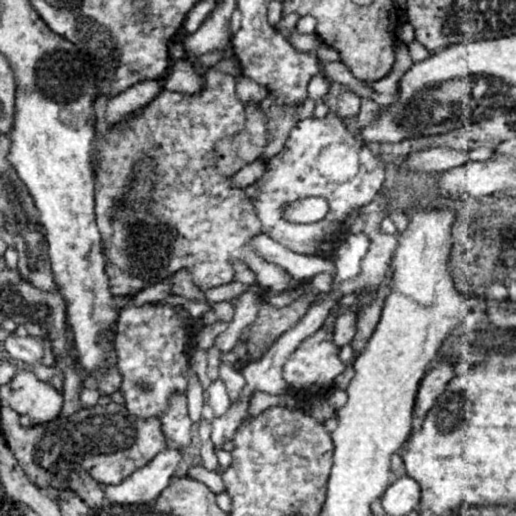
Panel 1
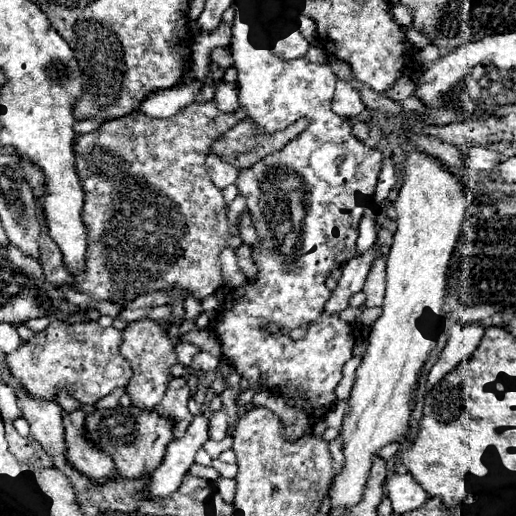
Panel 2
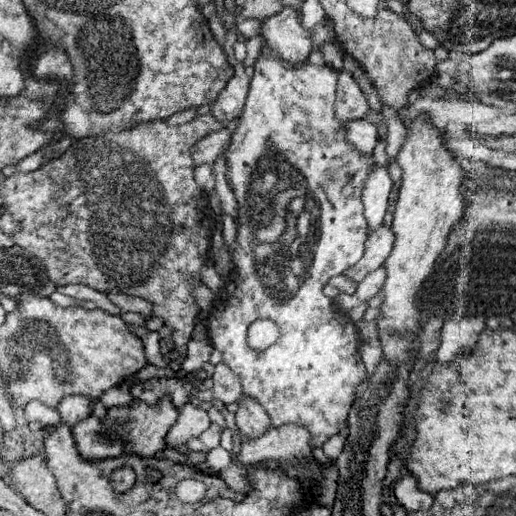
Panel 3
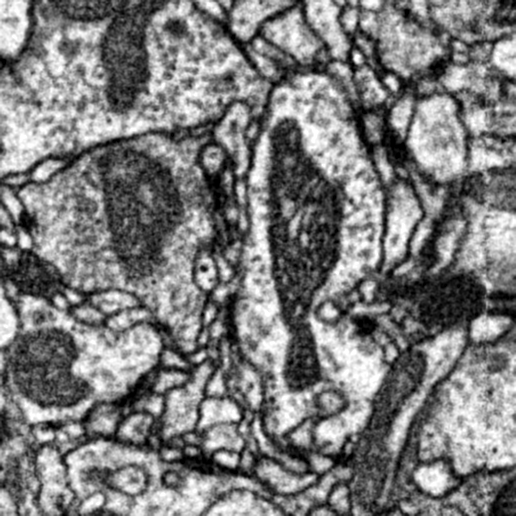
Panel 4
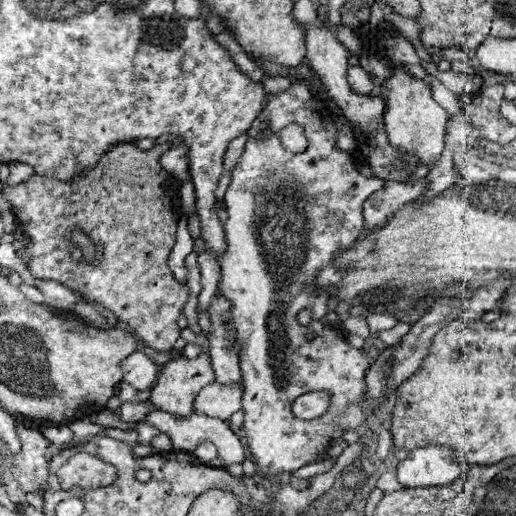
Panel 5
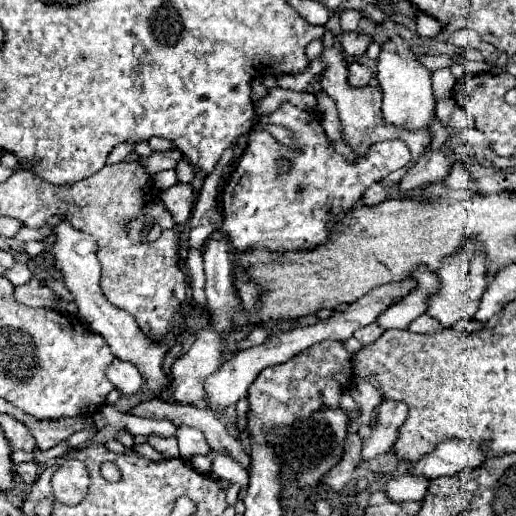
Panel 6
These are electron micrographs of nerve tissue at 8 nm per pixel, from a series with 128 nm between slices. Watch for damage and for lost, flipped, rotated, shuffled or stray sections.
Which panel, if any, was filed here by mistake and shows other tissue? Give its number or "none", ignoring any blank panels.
none

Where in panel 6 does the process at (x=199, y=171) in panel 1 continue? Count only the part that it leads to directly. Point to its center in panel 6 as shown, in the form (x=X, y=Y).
(x=144, y=278)

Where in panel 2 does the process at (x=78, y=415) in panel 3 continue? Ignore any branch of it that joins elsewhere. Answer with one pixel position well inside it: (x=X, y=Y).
(x=68, y=404)

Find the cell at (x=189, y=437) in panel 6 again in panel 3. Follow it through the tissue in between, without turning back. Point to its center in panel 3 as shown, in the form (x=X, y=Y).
(x=218, y=459)

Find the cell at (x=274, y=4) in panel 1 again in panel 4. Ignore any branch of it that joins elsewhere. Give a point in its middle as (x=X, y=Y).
(x=251, y=10)

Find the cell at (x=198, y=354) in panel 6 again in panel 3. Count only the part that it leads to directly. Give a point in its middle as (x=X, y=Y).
(x=144, y=427)

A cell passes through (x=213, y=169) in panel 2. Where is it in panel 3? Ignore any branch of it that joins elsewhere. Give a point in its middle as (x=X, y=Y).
(x=204, y=174)

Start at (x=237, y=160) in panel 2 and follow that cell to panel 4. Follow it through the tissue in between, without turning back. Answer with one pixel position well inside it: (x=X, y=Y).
(x=214, y=159)

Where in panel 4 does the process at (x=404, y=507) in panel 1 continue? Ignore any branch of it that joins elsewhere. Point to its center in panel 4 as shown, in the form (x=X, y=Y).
(x=436, y=480)

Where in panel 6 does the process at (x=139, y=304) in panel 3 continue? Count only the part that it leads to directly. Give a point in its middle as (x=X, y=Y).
(x=34, y=293)

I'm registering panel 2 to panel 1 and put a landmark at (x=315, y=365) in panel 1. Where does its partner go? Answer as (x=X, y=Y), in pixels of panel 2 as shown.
(x=320, y=365)

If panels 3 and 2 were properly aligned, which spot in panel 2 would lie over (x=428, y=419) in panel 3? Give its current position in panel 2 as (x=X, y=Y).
(x=428, y=415)

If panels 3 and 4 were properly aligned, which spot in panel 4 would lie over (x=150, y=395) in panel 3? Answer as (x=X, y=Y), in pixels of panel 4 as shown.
(x=167, y=395)

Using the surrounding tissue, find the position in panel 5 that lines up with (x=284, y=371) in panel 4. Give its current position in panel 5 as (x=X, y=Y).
(x=267, y=371)

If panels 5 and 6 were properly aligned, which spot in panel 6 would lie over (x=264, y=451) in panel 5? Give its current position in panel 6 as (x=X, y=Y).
(x=260, y=454)

